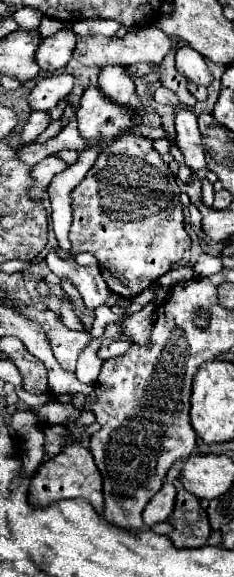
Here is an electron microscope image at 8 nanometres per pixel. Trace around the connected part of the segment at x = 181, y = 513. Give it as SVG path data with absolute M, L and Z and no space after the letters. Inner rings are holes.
M175 478L177 498L175 498L175 510L169 516L169 524L173 526L173 532L167 536L171 538L175 548L201 548L207 544L211 526L205 510L199 504L199 498L189 494L181 478Z

